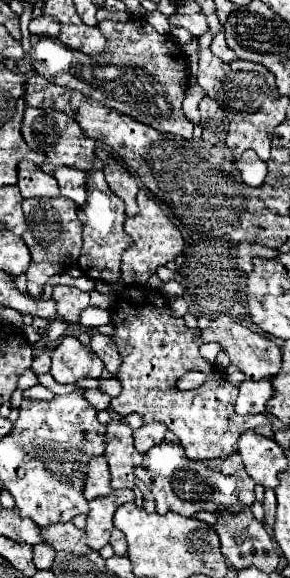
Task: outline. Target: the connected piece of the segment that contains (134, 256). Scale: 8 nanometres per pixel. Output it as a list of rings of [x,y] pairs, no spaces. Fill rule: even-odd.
[[[145,191],[137,195],[137,205],[139,205],[139,213],[135,217],[127,217],[125,221],[125,231],[133,239],[133,245],[123,253],[123,263],[121,263],[121,277],[125,285],[131,285],[131,283],[145,285],[147,279],[157,271],[157,267],[169,261],[175,261],[185,247],[181,231],[173,225],[173,221]]]

